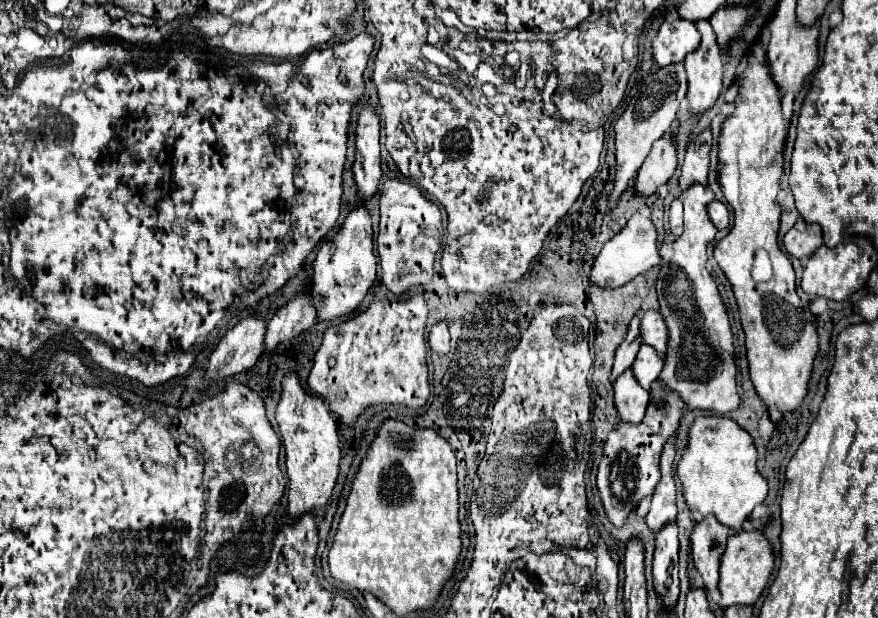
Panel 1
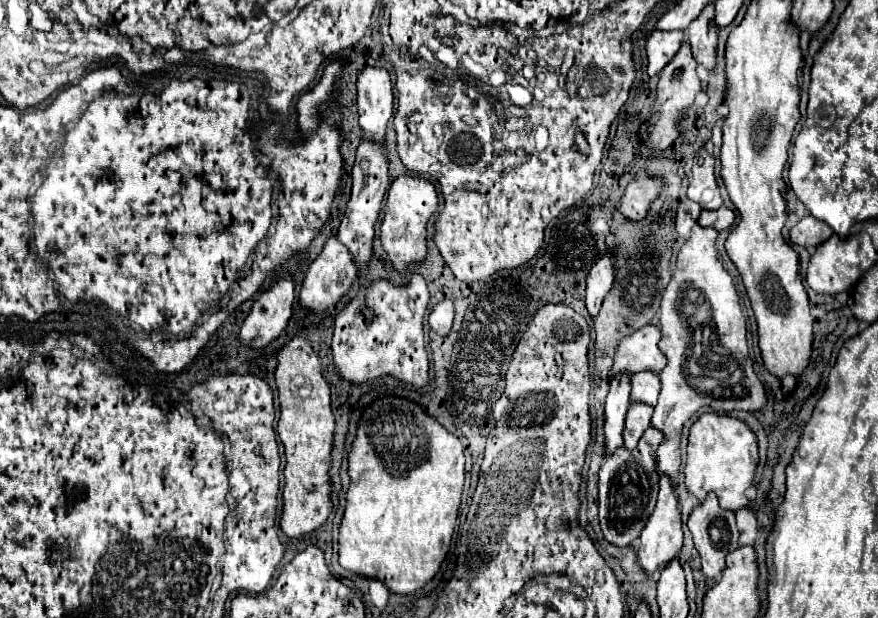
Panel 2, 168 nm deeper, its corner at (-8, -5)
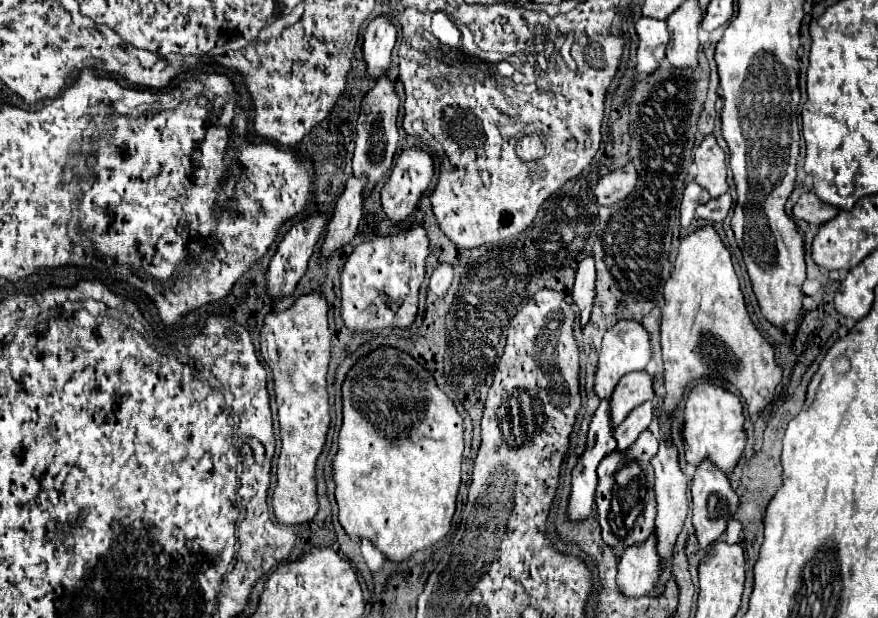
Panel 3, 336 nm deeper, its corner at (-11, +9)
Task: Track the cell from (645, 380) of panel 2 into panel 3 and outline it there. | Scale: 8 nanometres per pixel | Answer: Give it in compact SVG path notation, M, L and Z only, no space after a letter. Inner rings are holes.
M645 370L629 372L619 380L619 384L611 394L611 420L615 420L615 426L619 426L625 420L625 416L639 404L647 400L651 402L657 400L653 384L655 376L651 376Z

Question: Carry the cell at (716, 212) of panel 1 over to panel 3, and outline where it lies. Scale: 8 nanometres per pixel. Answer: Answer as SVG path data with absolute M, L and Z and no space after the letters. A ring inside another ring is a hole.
M723 194L719 198L711 198L707 204L699 206L697 208L697 216L707 220L707 222L723 222L731 210L731 204L733 204L733 198L731 194Z

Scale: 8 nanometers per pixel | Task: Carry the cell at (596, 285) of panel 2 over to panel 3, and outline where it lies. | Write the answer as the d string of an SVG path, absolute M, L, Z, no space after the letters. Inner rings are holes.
M589 256L579 262L577 276L575 276L575 286L573 286L573 300L579 308L581 314L581 326L585 326L591 318L591 308L595 300L595 260Z

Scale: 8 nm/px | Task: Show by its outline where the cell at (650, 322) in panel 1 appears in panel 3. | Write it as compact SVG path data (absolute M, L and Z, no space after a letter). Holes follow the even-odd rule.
M619 320L613 328L609 328L603 336L603 346L599 354L599 366L595 374L595 394L599 398L611 396L615 384L627 374L635 370L645 370L647 362L651 360L653 350L651 350L651 336L645 330L645 326L637 320Z

